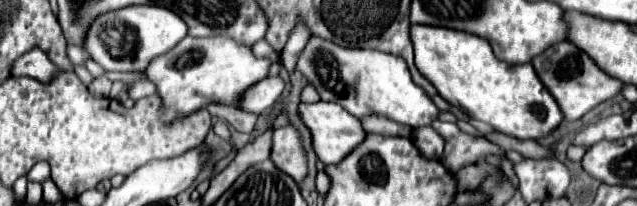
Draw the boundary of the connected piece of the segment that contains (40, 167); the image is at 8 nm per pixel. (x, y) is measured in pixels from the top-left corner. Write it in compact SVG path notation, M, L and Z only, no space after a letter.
M37 162L27 176L29 176L29 180L33 180L33 182L43 182L43 180L47 180L47 178L51 176L51 174L49 174L49 164L47 164L47 162Z

